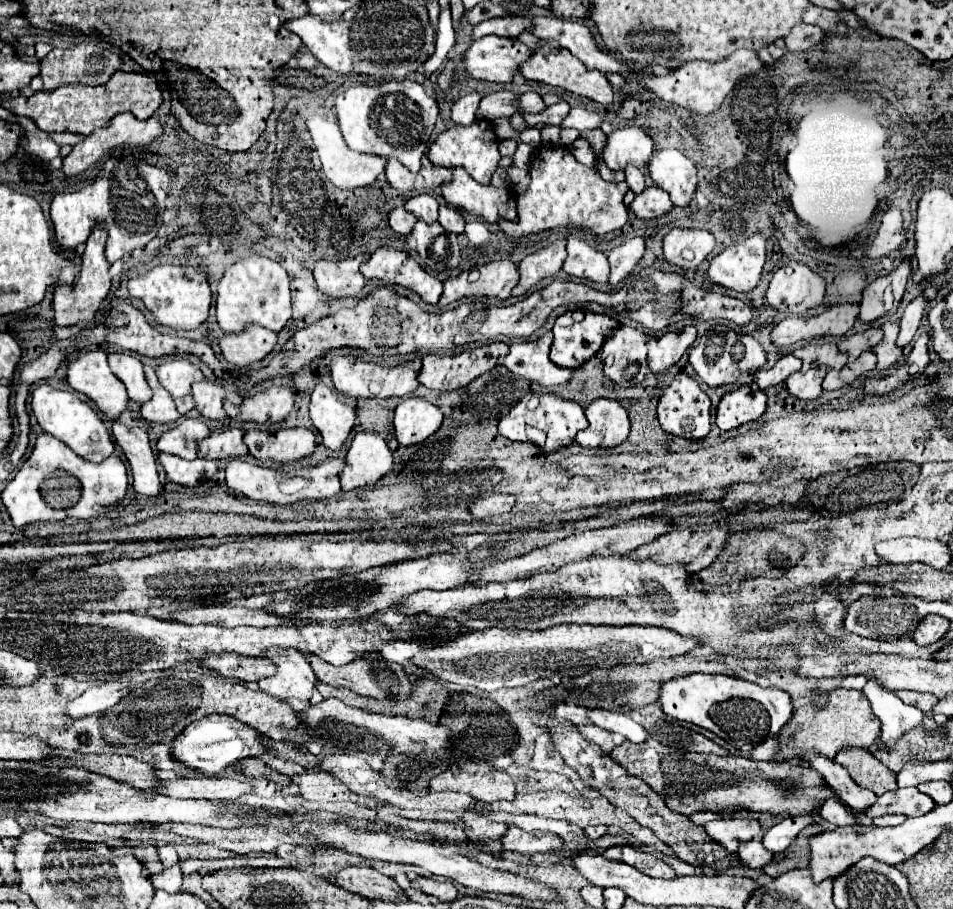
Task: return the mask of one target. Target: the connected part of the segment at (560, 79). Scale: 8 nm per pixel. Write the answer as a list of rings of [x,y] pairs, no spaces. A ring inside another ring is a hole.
[[[539,48],[523,66],[521,66],[521,74],[527,80],[535,80],[535,82],[543,82],[543,84],[551,84],[557,88],[563,88],[567,92],[585,96],[593,102],[599,102],[603,106],[613,102],[613,88],[609,84],[607,78],[603,78],[603,74],[595,74],[593,70],[587,70],[583,66],[583,62],[579,62],[579,58],[575,58],[569,50],[559,50],[559,52],[549,52],[549,48]]]

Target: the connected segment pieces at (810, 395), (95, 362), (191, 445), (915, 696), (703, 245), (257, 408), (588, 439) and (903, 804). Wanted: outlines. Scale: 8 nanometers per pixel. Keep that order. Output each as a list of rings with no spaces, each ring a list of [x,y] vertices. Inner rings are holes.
[[[811,368],[805,374],[795,372],[791,374],[791,378],[787,378],[785,386],[789,394],[795,396],[797,400],[817,400],[821,396],[821,382],[825,378],[825,372],[827,370],[819,370],[819,368]]]
[[[103,350],[83,352],[79,358],[69,360],[67,382],[73,390],[93,400],[109,420],[117,420],[121,412],[127,410],[127,390],[115,374],[111,374],[107,354]]]
[[[185,418],[173,430],[165,432],[159,438],[157,450],[165,454],[175,454],[185,460],[195,460],[199,452],[199,442],[209,434],[209,428],[201,420]]]
[[[899,690],[897,696],[905,702],[905,704],[911,704],[915,708],[919,708],[921,712],[929,714],[933,712],[935,704],[937,704],[937,698],[931,696],[931,694],[919,694],[919,692],[907,692],[907,690]]]
[[[673,228],[663,238],[665,260],[679,268],[697,268],[715,248],[715,238],[707,230]]]
[[[271,386],[261,394],[245,398],[239,406],[233,406],[229,402],[225,406],[225,412],[231,420],[255,422],[255,424],[265,422],[279,424],[287,420],[291,410],[293,410],[293,392],[283,386]]]
[[[599,398],[585,410],[589,428],[577,434],[577,444],[583,448],[613,448],[627,440],[629,436],[629,416],[627,410],[615,402]]]
[[[899,788],[895,792],[887,792],[877,798],[877,802],[865,814],[869,818],[887,816],[887,814],[903,814],[903,816],[923,816],[935,808],[935,802],[921,794],[917,788]]]

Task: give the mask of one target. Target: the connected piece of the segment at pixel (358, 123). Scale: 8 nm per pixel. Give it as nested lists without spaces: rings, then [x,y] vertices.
[[[393,80],[377,86],[351,86],[337,96],[335,108],[343,138],[351,150],[397,158],[411,172],[419,172],[421,158],[429,148],[439,118],[437,100],[431,98],[419,82]]]

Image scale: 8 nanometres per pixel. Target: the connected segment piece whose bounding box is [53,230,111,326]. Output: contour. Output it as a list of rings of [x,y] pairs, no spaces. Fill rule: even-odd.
[[[93,230],[91,236],[85,242],[85,252],[81,260],[81,272],[73,286],[59,286],[55,288],[53,296],[53,312],[55,312],[55,324],[57,326],[87,326],[93,322],[95,312],[99,310],[101,302],[105,300],[111,280],[109,280],[109,262],[105,260],[105,230]]]

